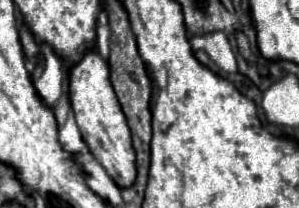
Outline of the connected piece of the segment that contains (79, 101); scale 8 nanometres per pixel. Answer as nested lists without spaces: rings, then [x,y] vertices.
[[[89,49],[77,65],[71,67],[71,83],[69,83],[69,101],[75,113],[75,121],[79,125],[81,137],[87,143],[91,155],[105,167],[109,177],[117,187],[133,185],[135,173],[135,153],[131,145],[131,133],[117,101],[117,95],[111,87],[109,65],[99,55],[97,49]]]

